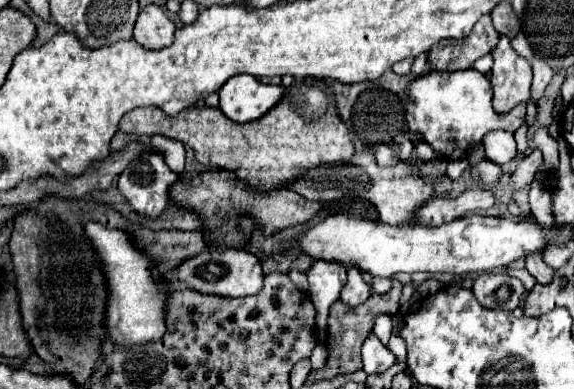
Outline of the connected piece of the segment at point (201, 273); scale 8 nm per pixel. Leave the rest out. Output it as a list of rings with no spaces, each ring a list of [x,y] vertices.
[[[227,248],[227,250],[219,250],[219,252],[201,252],[189,260],[185,260],[179,266],[177,278],[181,282],[185,282],[191,290],[203,292],[203,294],[215,294],[215,296],[229,296],[229,298],[237,298],[237,296],[249,296],[249,294],[257,294],[263,288],[263,268],[259,258],[255,258],[253,254],[245,252],[245,250],[235,250],[235,248]]]

